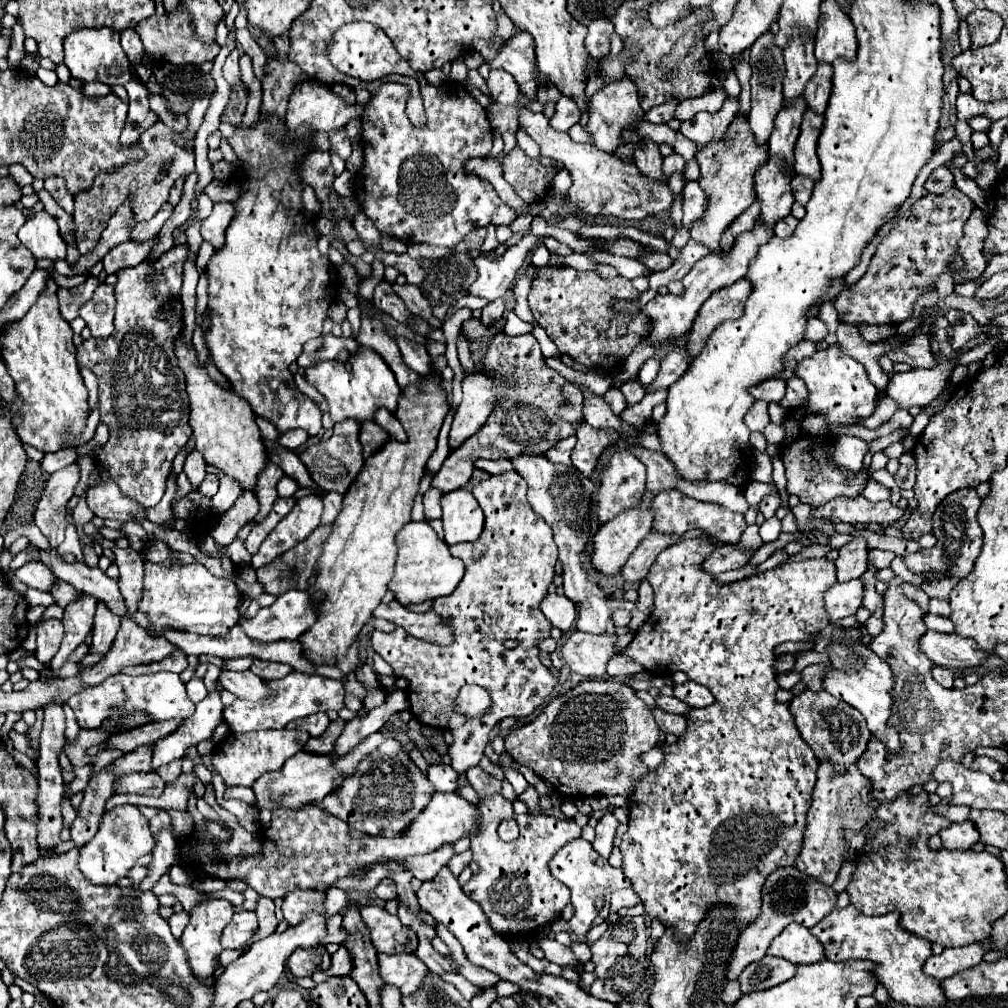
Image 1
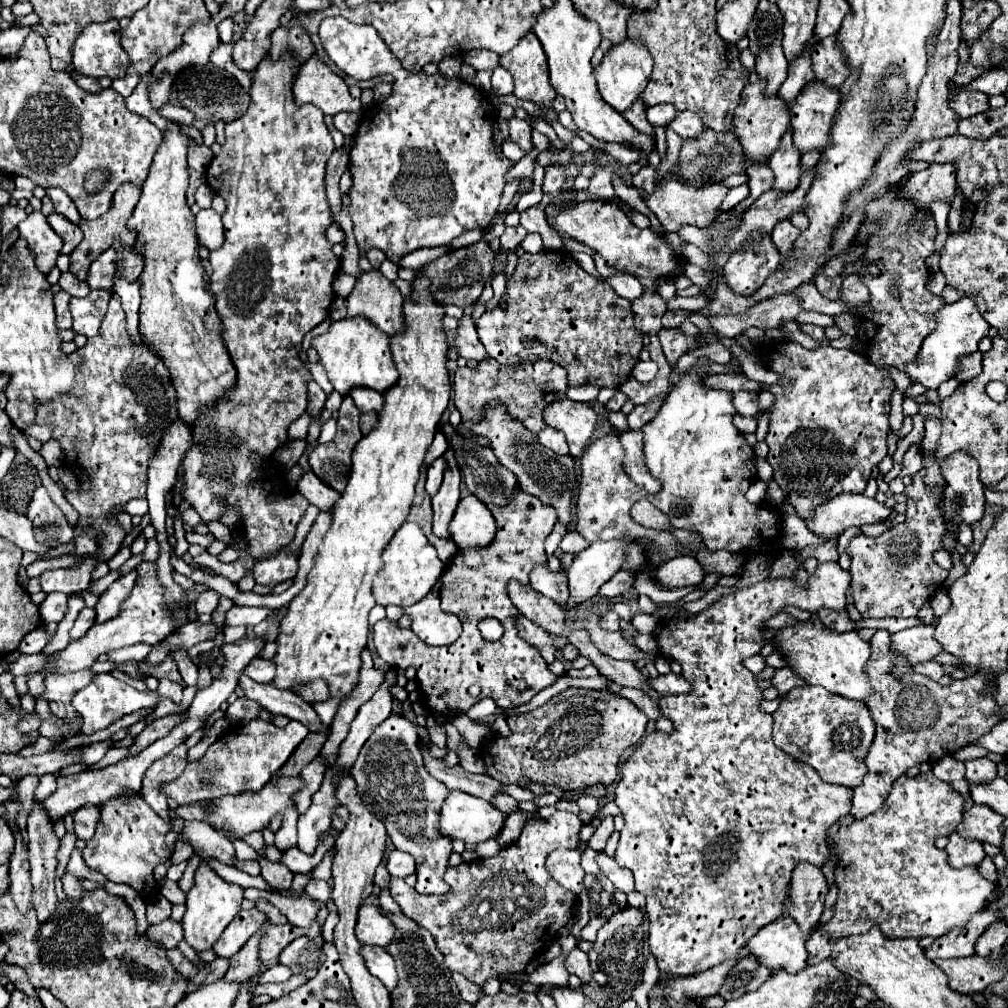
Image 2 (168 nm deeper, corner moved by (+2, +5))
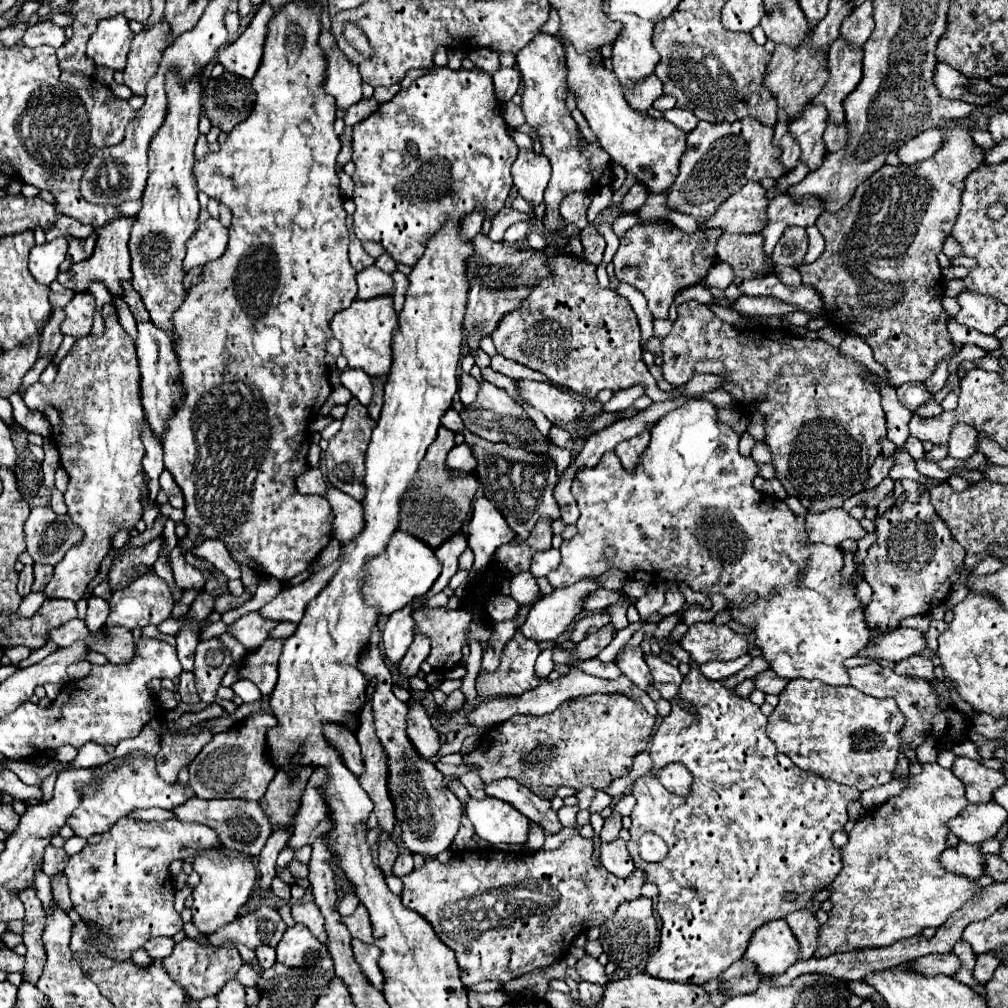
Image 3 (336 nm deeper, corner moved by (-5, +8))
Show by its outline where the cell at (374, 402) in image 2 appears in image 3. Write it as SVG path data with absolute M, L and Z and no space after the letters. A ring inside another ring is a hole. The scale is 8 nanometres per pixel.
M344 369L340 383L362 403L368 405L372 399L372 381L362 369Z

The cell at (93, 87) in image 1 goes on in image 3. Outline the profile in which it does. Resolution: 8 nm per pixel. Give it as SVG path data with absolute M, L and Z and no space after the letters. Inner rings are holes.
M166 21L156 23L152 29L134 35L128 63L124 69L124 83L134 95L146 93L146 83L158 73L162 51L170 41L170 29Z

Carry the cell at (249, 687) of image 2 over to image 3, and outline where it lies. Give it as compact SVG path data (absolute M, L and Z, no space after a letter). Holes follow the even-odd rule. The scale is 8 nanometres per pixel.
M324 725L324 735L336 745L336 749L340 751L346 767L354 773L354 775L362 775L364 773L364 761L362 761L362 753L360 753L360 745L354 737L352 731L340 727L340 725Z

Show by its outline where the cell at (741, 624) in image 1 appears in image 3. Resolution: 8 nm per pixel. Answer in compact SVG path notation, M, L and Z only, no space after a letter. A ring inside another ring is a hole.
M696 623L688 629L688 633L682 637L680 641L682 649L686 649L692 657L692 671L688 677L684 677L682 681L682 687L680 687L680 697L682 699L688 699L690 703L694 703L696 711L698 711L698 717L684 711L678 703L672 703L672 713L662 719L658 731L654 733L654 739L652 739L652 745L650 745L650 757L654 759L654 771L666 767L668 763L682 763L686 765L686 769L690 769L692 777L694 777L694 783L692 783L692 791L688 797L678 797L678 795L672 795L670 791L666 791L658 779L648 773L644 777L640 777L634 785L632 785L632 795L636 797L636 807L632 811L632 827L630 827L630 841L628 841L628 851L632 859L634 859L634 865L638 869L644 869L648 873L648 881L650 883L656 883L658 885L658 915L662 919L662 929L660 929L660 947L658 951L648 959L646 963L646 969L644 973L650 975L650 977L660 977L660 979L666 979L666 981L680 981L680 983L692 983L692 985L704 985L706 981L710 981L712 977L718 977L724 969L728 969L734 961L742 959L746 947L748 947L748 937L752 937L752 933L772 921L772 919L784 919L788 913L792 911L798 911L798 909L804 909L808 901L814 899L814 895L824 889L828 883L834 881L834 877L840 873L842 869L842 863L840 863L840 851L832 845L832 833L834 831L840 831L846 821L848 821L848 813L846 813L846 807L850 801L856 801L860 797L860 791L858 789L852 789L848 785L836 785L832 781L824 781L822 777L816 777L814 773L804 773L802 769L798 769L786 755L778 753L778 749L774 747L774 741L766 735L766 717L760 713L760 707L754 705L750 699L740 699L736 697L736 693L732 689L726 689L720 681L710 681L706 679L696 665L700 663L706 663L706 661L730 661L730 659L736 659L744 653L748 653L748 643L746 643L746 637L744 635L738 635L734 633L730 627L716 627L714 623ZM642 833L656 833L660 835L666 845L668 845L668 855L666 859L662 859L660 863L646 863L644 859L640 859L640 853L638 853L638 839ZM788 891L796 891L798 893L798 899L794 903L786 903L782 897L784 893Z

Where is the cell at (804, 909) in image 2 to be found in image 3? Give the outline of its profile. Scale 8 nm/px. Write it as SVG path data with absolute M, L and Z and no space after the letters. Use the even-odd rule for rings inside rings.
M800 909L800 911L794 911L786 917L788 921L788 927L792 929L798 945L800 945L800 951L798 951L798 959L810 959L816 951L816 937L818 937L818 921L814 919L814 913L806 911L806 909Z

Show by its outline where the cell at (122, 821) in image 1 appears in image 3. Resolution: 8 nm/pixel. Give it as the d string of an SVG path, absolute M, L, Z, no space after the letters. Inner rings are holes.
M122 817L108 833L102 835L102 841L98 845L86 845L80 853L72 855L64 873L68 877L70 899L74 903L74 909L84 919L84 923L88 923L100 933L100 937L94 939L92 945L108 959L128 961L130 955L136 949L144 947L148 939L158 935L172 937L178 931L182 931L182 919L174 909L174 889L168 889L168 879L170 879L168 867L174 859L194 857L196 853L212 847L222 847L222 845L216 839L216 833L206 825L182 823L176 819L136 821Z

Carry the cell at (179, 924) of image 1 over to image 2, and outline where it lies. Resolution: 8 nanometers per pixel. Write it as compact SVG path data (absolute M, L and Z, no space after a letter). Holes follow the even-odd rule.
M171 918L147 928L147 936L157 940L163 948L175 948L183 940L183 926Z

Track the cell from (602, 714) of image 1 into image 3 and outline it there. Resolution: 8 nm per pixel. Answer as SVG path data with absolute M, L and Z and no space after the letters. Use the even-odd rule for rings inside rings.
M586 695L586 697L576 697L576 699L568 699L568 701L564 701L554 713L550 713L550 715L542 715L542 717L512 717L512 719L508 719L508 721L504 721L502 725L494 725L492 729L488 729L488 733L486 735L482 735L482 739L480 739L480 743L478 743L478 747L470 753L470 755L464 755L464 765L468 765L468 767L478 767L478 775L480 775L480 779L482 779L482 783L484 785L488 785L488 783L492 783L492 781L498 781L498 779L506 779L506 777L512 777L512 779L516 779L520 785L524 785L524 787L528 787L532 793L536 793L538 797L542 797L542 799L552 799L552 797L556 797L556 789L558 787L574 787L574 789L582 789L582 787L594 787L594 789L598 789L598 791L604 791L614 779L618 779L618 777L622 777L622 775L628 775L628 771L632 769L632 763L634 763L634 757L640 753L640 751L644 751L646 747L648 747L648 739L650 739L650 733L652 733L652 729L654 729L654 723L656 723L656 719L652 717L652 715L648 715L648 711L640 705L640 703L636 703L636 701L632 701L630 697L624 697L624 695Z

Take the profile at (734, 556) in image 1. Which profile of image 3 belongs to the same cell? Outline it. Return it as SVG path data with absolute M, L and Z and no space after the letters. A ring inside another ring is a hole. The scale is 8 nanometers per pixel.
M668 581L668 593L666 593L666 603L662 605L662 609L658 611L658 615L664 619L668 615L674 615L676 611L680 611L684 605L684 595L678 591L678 583Z

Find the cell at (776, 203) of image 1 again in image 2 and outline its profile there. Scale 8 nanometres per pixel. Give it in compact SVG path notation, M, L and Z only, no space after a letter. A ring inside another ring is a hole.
M787 130L781 138L779 148L771 154L769 158L769 168L775 174L775 182L773 182L773 190L779 192L793 192L799 184L799 176L801 176L801 168L799 168L799 158L801 154L797 152L797 148L793 148L793 140L791 140L791 130Z

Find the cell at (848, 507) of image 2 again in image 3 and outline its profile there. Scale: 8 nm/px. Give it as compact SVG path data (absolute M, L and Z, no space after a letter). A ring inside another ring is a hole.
M842 507L824 511L820 515L806 515L806 533L808 543L826 543L826 545L840 545L844 539L862 539L866 531L860 527L856 519L848 515Z

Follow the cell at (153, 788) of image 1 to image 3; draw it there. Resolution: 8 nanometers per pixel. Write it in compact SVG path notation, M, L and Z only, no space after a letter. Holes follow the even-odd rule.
M256 711L228 731L216 733L208 745L190 763L190 781L200 799L248 799L264 797L268 783L276 775L276 765L266 755L266 729L276 725L276 717L268 711Z

